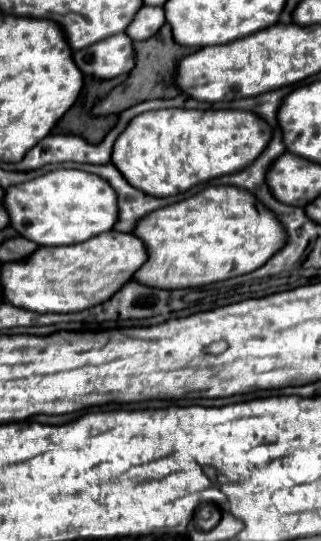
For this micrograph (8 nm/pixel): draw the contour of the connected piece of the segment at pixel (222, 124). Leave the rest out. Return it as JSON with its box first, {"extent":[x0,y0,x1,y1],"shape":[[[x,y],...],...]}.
{"extent":[110,110,272,198],"shape":[[[154,110],[144,112],[128,122],[124,132],[114,142],[110,162],[116,164],[118,172],[126,178],[130,186],[142,190],[144,194],[166,198],[186,192],[196,184],[246,168],[264,150],[264,144],[268,144],[270,136],[272,128],[264,120],[256,118],[252,112],[244,110]]]}

